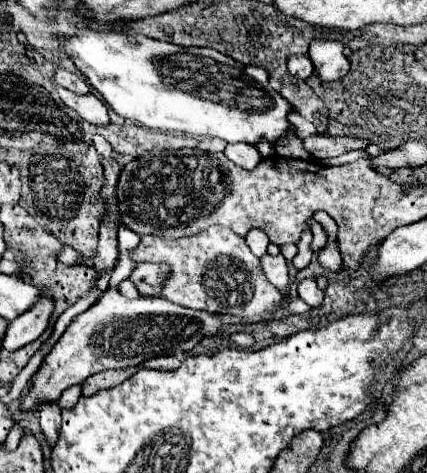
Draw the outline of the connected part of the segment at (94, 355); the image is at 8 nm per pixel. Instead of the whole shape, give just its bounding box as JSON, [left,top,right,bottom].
[23,225,227,411]

